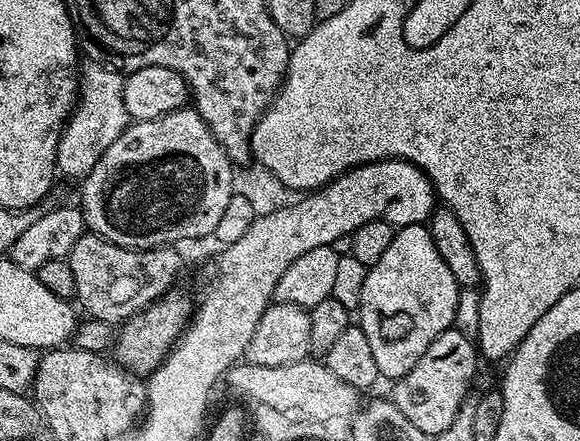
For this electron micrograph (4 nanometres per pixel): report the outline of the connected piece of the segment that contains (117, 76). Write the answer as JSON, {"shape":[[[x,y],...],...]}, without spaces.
{"shape":[[[84,58],[80,62],[76,106],[59,137],[56,166],[69,177],[86,177],[100,155],[116,142],[130,123],[130,117],[125,111],[124,74]]]}

